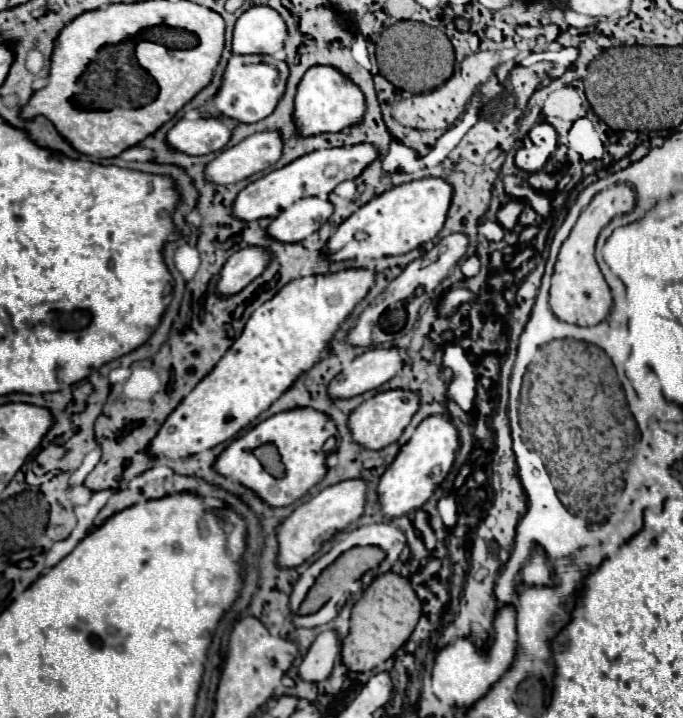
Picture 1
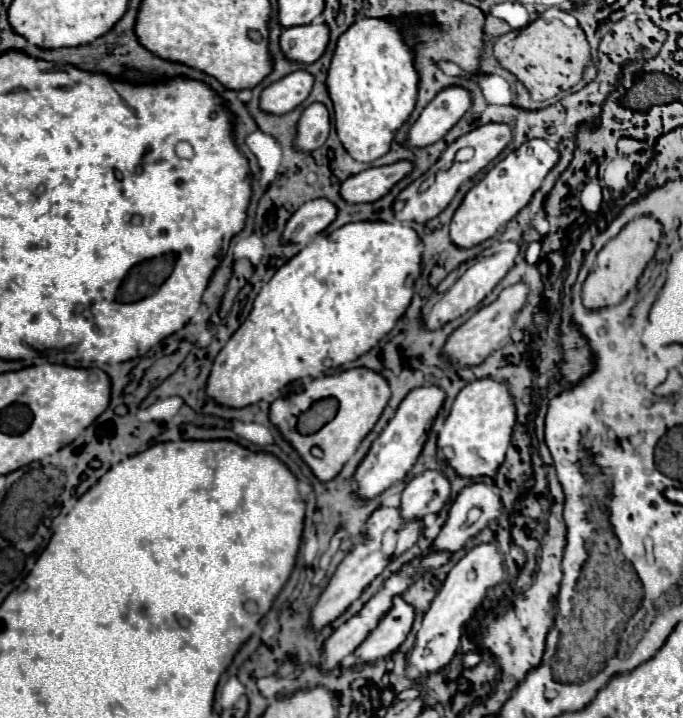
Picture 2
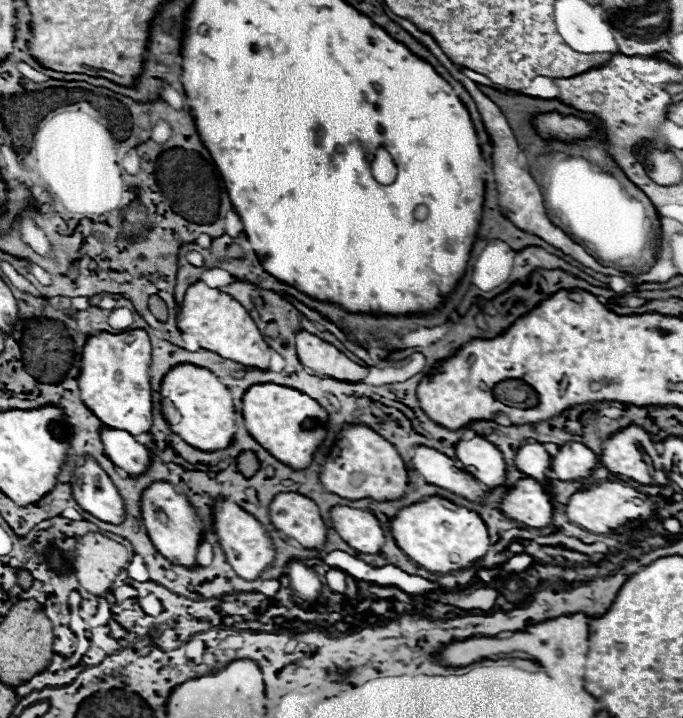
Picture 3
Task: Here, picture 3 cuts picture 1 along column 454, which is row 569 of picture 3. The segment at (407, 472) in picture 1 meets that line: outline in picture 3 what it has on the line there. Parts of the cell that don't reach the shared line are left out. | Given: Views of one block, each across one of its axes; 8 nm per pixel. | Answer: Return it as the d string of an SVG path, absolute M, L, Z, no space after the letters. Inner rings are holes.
M430 496L402 508L394 518L390 518L390 532L410 560L418 562L422 568L434 574L468 568L490 548L488 528L482 518L476 512L464 506L456 506L440 496Z

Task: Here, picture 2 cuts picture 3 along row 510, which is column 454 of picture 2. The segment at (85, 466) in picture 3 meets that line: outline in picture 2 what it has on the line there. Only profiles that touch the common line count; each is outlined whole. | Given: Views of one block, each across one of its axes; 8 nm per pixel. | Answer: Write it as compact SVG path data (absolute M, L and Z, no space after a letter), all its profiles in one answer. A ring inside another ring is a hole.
M452 86L442 90L420 114L420 118L410 126L406 146L424 148L442 140L448 130L468 112L472 106L472 96L462 86Z

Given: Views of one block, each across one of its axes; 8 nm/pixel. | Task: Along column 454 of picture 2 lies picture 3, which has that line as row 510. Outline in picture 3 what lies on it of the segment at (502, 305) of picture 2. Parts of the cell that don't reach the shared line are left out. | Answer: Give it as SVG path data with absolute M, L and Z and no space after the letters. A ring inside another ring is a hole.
M334 506L330 510L330 522L350 548L364 554L380 552L384 530L374 514L350 506Z

